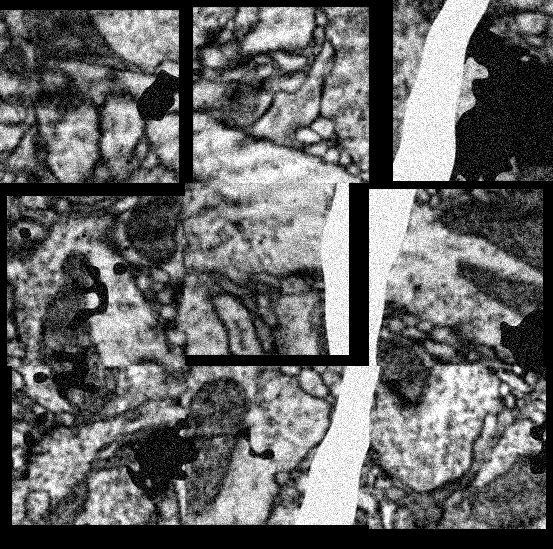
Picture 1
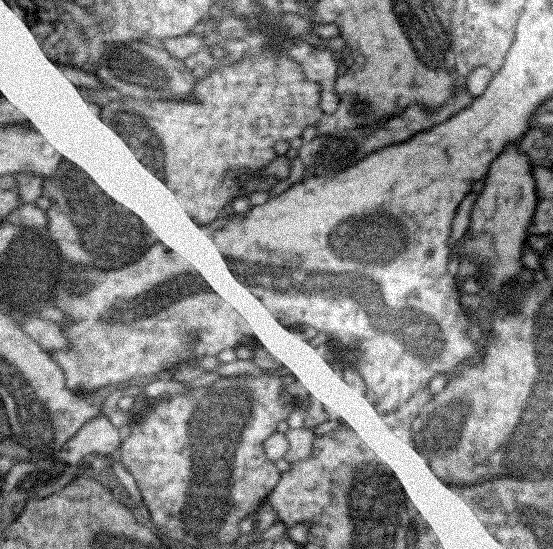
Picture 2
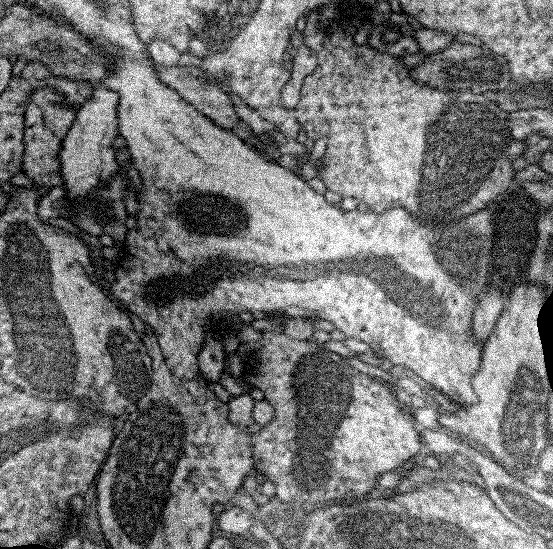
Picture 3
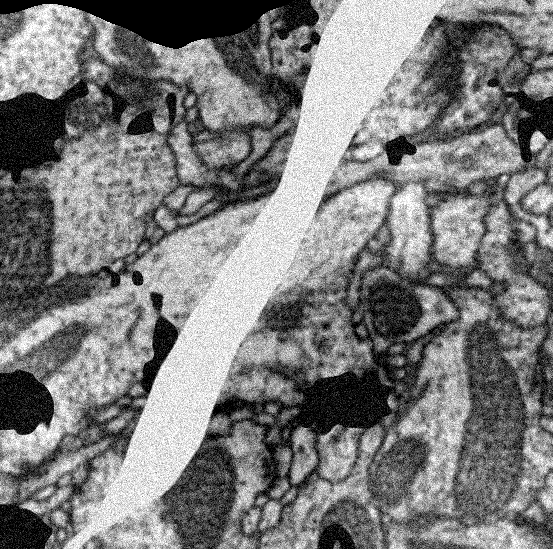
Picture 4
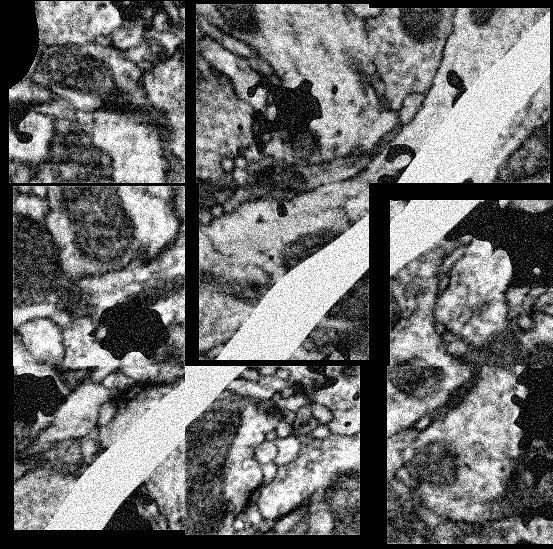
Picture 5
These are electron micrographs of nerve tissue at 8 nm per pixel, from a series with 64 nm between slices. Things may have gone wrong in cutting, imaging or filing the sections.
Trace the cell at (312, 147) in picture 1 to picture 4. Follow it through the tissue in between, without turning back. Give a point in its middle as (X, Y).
(168, 222)

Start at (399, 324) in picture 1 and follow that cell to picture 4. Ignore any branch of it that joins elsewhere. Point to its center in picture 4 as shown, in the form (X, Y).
(220, 424)

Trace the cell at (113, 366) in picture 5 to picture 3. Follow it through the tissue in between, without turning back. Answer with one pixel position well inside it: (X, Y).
(427, 418)

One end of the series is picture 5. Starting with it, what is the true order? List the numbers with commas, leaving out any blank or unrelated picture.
5, 2, 3, 4, 1

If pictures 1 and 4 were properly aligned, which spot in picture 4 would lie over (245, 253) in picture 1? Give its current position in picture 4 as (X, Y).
(279, 369)

